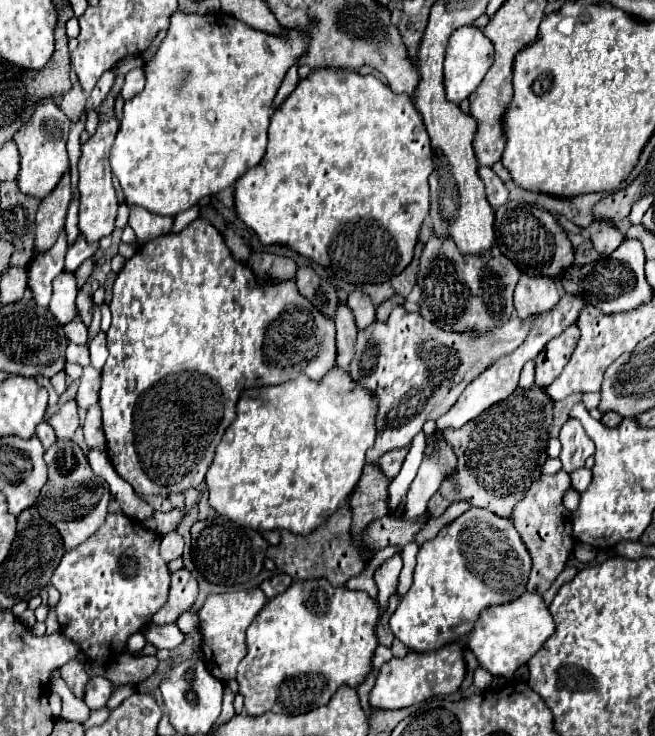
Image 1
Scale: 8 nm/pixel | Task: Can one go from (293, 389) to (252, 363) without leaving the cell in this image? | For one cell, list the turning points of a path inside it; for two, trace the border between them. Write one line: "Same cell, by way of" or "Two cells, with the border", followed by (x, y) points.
Two cells, with the border (244, 391), (250, 388), (283, 384), (288, 382), (288, 380), (297, 378), (301, 373), (306, 374), (312, 380), (319, 380)

